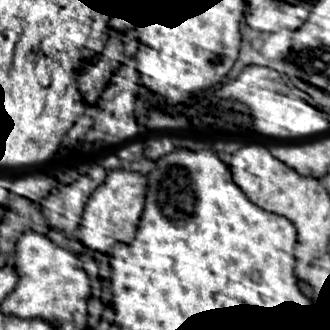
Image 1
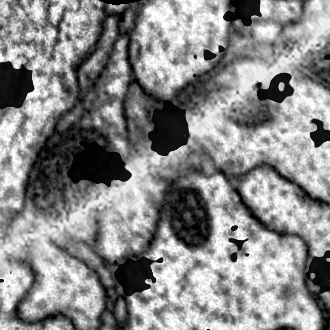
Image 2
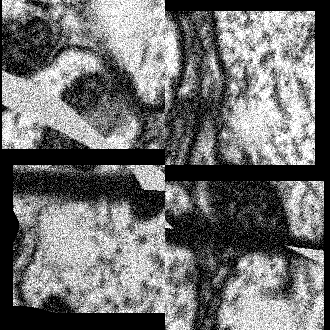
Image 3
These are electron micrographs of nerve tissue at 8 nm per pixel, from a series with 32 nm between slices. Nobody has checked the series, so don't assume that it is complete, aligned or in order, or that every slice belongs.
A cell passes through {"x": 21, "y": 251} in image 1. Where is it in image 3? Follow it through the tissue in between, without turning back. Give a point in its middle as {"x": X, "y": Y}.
{"x": 254, "y": 279}

